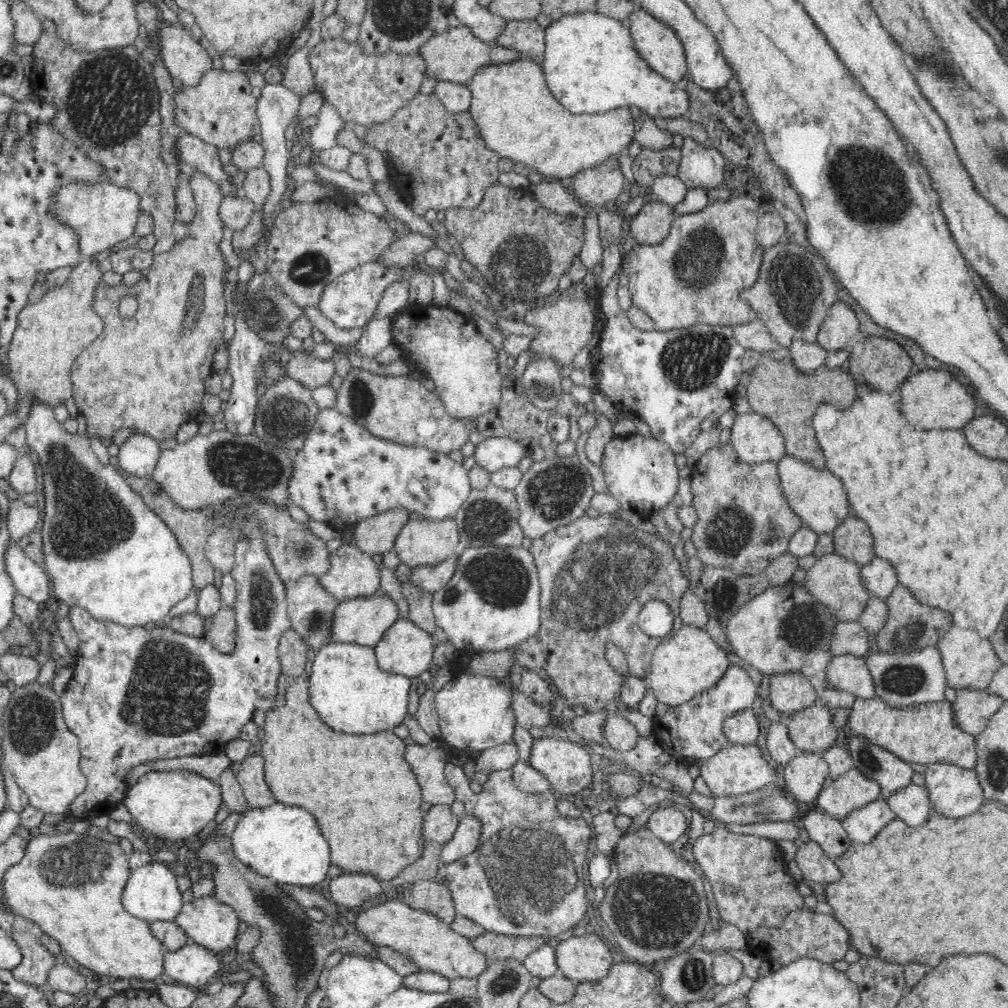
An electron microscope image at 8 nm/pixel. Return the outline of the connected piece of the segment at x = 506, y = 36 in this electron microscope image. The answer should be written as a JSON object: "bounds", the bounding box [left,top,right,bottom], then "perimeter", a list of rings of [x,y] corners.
{"bounds":[494,19,545,66],"perimeter":[[[539,19],[510,20],[494,44],[514,48],[518,53],[526,54],[527,59],[542,66],[545,54],[545,26],[539,24]]]}

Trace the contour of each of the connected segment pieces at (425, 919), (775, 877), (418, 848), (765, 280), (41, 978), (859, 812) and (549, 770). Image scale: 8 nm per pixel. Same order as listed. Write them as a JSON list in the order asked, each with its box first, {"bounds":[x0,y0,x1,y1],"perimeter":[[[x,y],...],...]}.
[{"bounds":[353,897,489,981],"perimeter":[[[398,897],[373,907],[365,906],[353,923],[353,928],[370,944],[390,947],[406,955],[417,969],[442,974],[449,981],[456,978],[477,980],[489,968],[487,956],[479,952],[468,937],[454,932],[450,924],[440,920],[438,915],[416,910]]]},{"bounds":[688,826,806,934],"perimeter":[[[716,826],[710,834],[695,838],[688,850],[692,860],[698,862],[702,872],[713,888],[713,895],[721,918],[737,926],[742,934],[760,926],[780,926],[792,910],[806,909],[804,897],[798,893],[796,882],[785,871],[785,861],[776,843],[769,838],[758,835],[739,834],[728,831],[724,826]]]},{"bounds":[256,674,424,883],"perimeter":[[[304,674],[290,680],[286,702],[266,713],[264,734],[256,739],[258,754],[264,758],[264,779],[274,798],[290,806],[302,808],[344,808],[314,810],[322,826],[322,835],[330,845],[330,862],[344,873],[368,873],[382,883],[398,874],[416,872],[416,860],[424,850],[422,837],[422,787],[405,760],[406,743],[393,731],[372,734],[344,733],[326,725],[310,703],[310,677]]]},{"bounds":[742,242,838,352],"perimeter":[[[780,242],[763,251],[758,280],[742,291],[742,300],[754,309],[770,334],[781,344],[784,352],[794,339],[816,343],[816,334],[830,310],[838,301],[838,286],[820,256],[810,253],[804,246],[787,246]]]},{"bounds":[11,931,60,989],"perimeter":[[[12,931],[11,936],[23,956],[22,963],[11,971],[14,979],[34,988],[47,989],[48,974],[60,961],[58,956],[50,954],[36,935]]]},{"bounds":[839,798,896,844],"perimeter":[[[880,798],[853,810],[839,821],[853,844],[868,844],[888,822],[896,818],[887,801]]]},{"bounds":[529,737,596,794],"perimeter":[[[539,737],[533,740],[531,751],[529,765],[548,779],[551,790],[558,790],[562,794],[578,794],[591,784],[596,760],[579,744],[558,737]]]}]

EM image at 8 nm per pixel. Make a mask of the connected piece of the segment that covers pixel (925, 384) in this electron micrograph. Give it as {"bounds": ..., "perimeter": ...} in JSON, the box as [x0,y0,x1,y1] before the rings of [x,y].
{"bounds":[897,369,976,429],"perimeter":[[[926,369],[913,372],[906,382],[897,389],[902,403],[902,417],[908,425],[920,429],[962,429],[970,420],[974,420],[976,399],[954,374],[948,370]]]}

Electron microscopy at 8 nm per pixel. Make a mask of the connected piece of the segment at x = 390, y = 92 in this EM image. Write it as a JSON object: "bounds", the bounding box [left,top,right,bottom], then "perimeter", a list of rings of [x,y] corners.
{"bounds":[309,37,427,127],"perimeter":[[[341,37],[318,42],[311,49],[309,62],[315,86],[324,94],[322,100],[332,104],[346,122],[364,127],[390,120],[398,108],[420,93],[419,88],[427,78],[427,66],[416,53],[365,54],[358,41],[346,42]]]}

